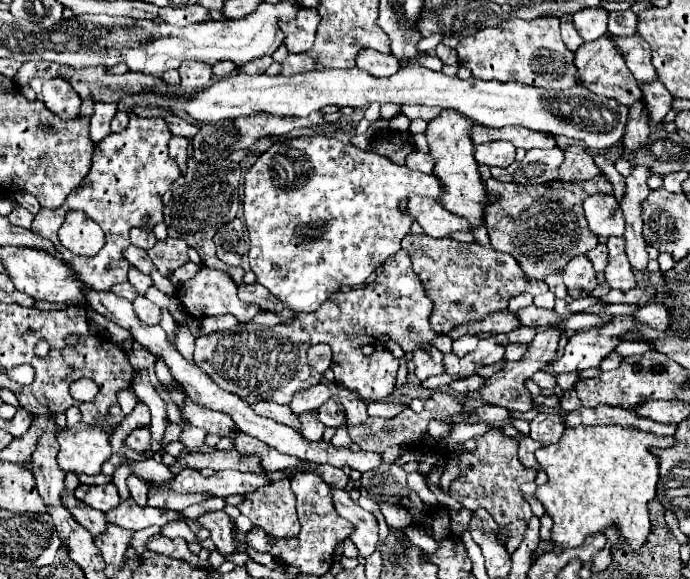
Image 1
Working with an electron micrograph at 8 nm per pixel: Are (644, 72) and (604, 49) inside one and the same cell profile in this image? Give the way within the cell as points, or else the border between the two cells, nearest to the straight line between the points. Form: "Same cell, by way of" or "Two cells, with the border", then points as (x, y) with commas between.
Two cells, with the border (610, 36), (614, 45), (624, 56), (626, 65), (631, 71), (633, 78), (636, 78), (637, 82), (642, 85)

